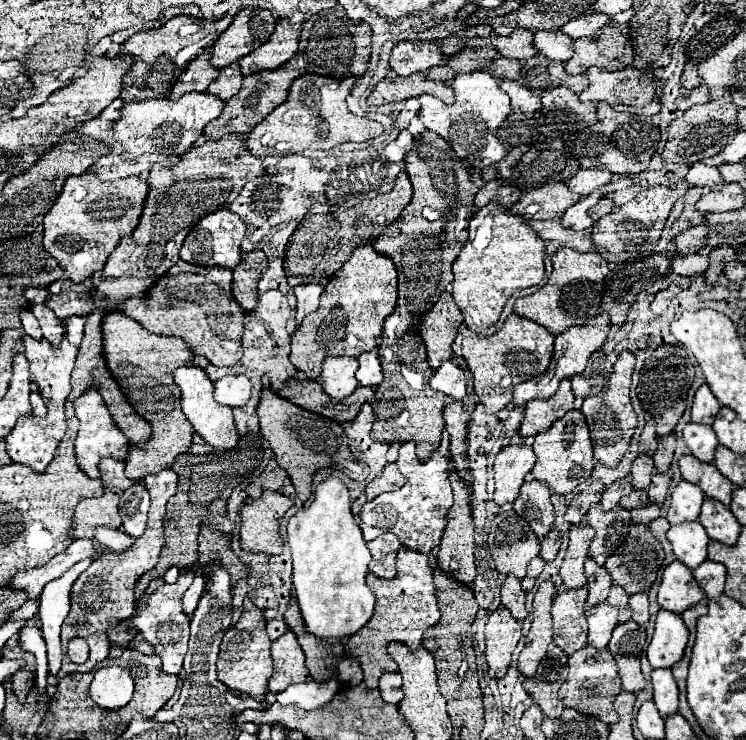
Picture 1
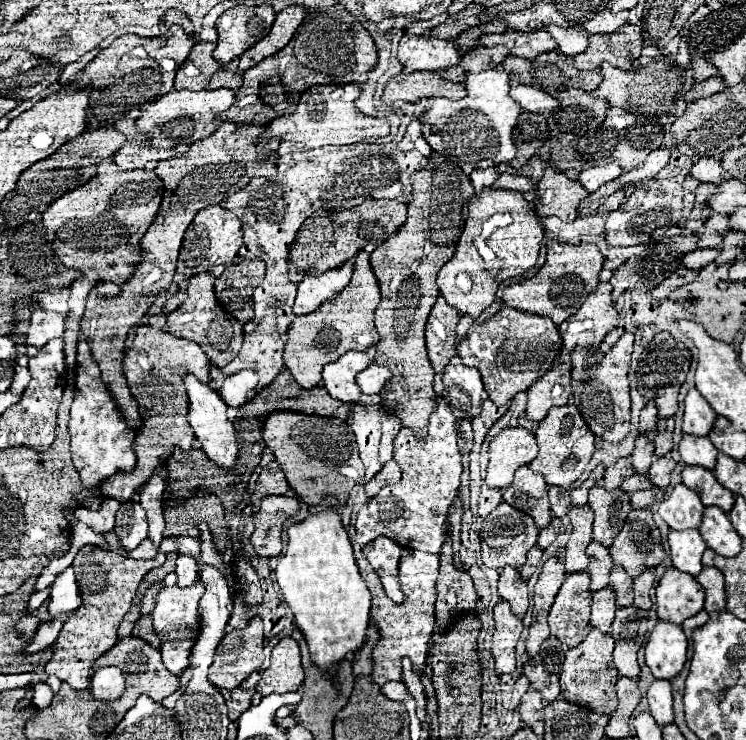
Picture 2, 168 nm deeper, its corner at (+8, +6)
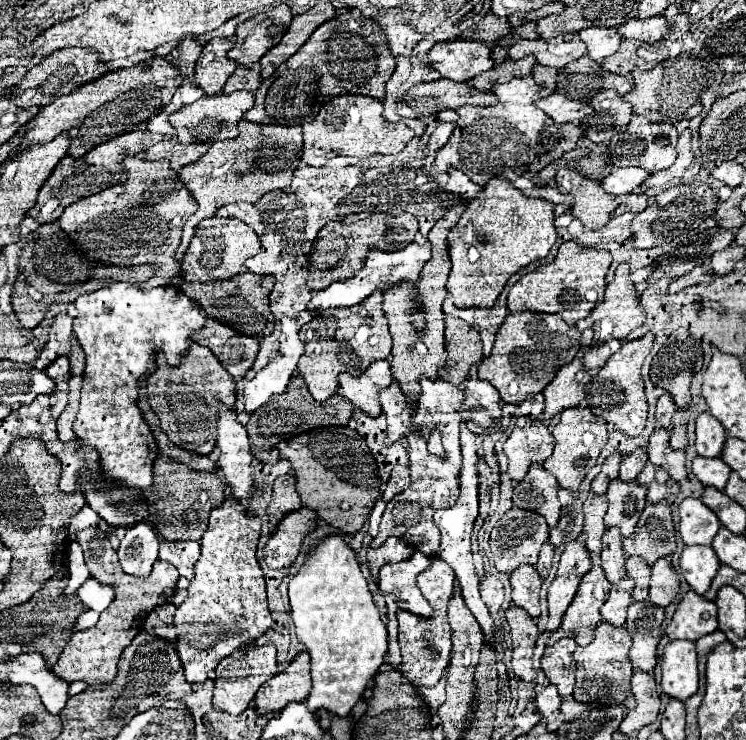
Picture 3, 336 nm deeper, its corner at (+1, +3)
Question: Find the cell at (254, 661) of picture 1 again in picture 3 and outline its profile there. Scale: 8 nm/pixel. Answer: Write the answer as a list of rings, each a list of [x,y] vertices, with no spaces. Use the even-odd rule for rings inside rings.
[[[272,644],[268,646],[246,646],[244,650],[234,652],[232,656],[224,658],[218,668],[214,670],[214,708],[218,712],[228,712],[228,714],[242,714],[250,702],[254,700],[258,688],[268,682],[272,676],[278,674],[278,662],[276,662],[276,648]]]

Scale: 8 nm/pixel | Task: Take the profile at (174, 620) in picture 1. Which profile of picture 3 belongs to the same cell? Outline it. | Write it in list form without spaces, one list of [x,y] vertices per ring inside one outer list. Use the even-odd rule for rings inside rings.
[[[226,498],[210,512],[210,524],[200,540],[200,558],[194,566],[194,580],[188,586],[188,600],[178,606],[174,628],[178,634],[178,656],[190,684],[206,682],[208,674],[232,652],[254,644],[268,628],[272,618],[266,602],[266,584],[256,560],[262,520],[248,514],[238,502]]]

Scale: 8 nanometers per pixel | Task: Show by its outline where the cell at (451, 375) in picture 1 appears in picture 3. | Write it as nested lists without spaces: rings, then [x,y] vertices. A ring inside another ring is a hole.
[[[466,378],[462,386],[466,392],[460,406],[460,416],[468,424],[468,430],[474,434],[500,432],[502,400],[496,388],[486,380],[476,378]]]

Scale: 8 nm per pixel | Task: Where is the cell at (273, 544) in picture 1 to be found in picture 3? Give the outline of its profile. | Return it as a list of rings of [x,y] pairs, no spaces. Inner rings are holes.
[[[300,508],[298,512],[290,512],[280,522],[278,530],[270,536],[266,546],[266,564],[268,568],[288,568],[296,562],[300,554],[300,546],[306,534],[316,530],[318,514],[310,508]]]

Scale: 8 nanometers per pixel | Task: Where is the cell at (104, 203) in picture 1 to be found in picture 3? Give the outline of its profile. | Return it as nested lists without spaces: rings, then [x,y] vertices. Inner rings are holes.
[[[136,154],[128,156],[122,166],[128,172],[128,180],[124,184],[116,184],[74,202],[58,218],[58,224],[70,236],[70,240],[74,240],[80,250],[86,250],[86,256],[94,258],[96,262],[112,266],[158,266],[160,270],[156,276],[140,284],[142,290],[166,286],[180,272],[176,248],[180,246],[182,228],[188,216],[196,212],[198,204],[190,196],[188,188],[180,182],[178,172],[172,170],[168,160],[148,162],[142,158],[142,154]]]

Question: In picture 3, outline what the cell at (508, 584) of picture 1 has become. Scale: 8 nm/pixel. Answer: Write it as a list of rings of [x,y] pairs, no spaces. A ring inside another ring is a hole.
[[[520,566],[510,576],[512,602],[524,608],[532,618],[540,616],[540,586],[542,576],[534,566]]]

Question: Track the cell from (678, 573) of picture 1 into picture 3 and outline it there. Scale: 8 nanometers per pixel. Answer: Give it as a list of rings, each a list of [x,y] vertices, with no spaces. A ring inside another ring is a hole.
[[[690,590],[678,604],[674,618],[666,628],[666,636],[670,640],[696,642],[700,636],[712,634],[714,630],[718,630],[716,604]]]

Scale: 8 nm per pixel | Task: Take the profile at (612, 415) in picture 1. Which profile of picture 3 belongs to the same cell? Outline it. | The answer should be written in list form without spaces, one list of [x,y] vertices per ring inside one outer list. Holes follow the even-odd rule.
[[[648,332],[640,340],[632,340],[632,342],[622,344],[622,348],[616,354],[612,354],[608,358],[608,362],[604,364],[604,368],[600,368],[600,372],[596,376],[592,376],[592,380],[586,384],[586,400],[588,400],[588,406],[590,408],[618,406],[620,412],[622,412],[622,418],[608,418],[608,422],[614,424],[616,428],[620,428],[622,432],[628,432],[628,434],[636,434],[646,424],[648,404],[646,404],[644,380],[642,380],[640,368],[642,368],[644,358],[652,350],[652,342],[654,342],[654,334]]]

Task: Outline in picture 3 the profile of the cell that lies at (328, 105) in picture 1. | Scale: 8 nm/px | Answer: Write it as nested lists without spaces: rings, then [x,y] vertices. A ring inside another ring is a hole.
[[[336,96],[316,116],[314,122],[304,126],[304,156],[308,166],[324,166],[332,156],[370,158],[374,154],[398,154],[414,138],[414,132],[402,122],[388,122],[382,116],[382,102],[370,96]]]

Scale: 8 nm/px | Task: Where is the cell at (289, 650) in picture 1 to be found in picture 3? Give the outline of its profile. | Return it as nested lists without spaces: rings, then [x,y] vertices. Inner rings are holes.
[[[300,652],[282,674],[276,674],[272,680],[260,686],[256,694],[256,712],[280,712],[290,702],[304,702],[310,694],[310,656]]]

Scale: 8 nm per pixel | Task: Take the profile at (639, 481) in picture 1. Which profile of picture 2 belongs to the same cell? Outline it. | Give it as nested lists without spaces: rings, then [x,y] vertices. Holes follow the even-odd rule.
[[[639,435],[635,439],[635,451],[631,455],[631,465],[637,473],[647,473],[653,463],[653,441],[649,441],[645,435]]]

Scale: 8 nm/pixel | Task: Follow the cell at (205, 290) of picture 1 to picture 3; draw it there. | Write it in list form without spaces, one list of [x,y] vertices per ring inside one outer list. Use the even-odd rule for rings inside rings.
[[[208,318],[204,328],[192,334],[196,344],[208,346],[212,354],[220,360],[220,364],[236,378],[244,378],[244,374],[254,366],[258,354],[258,338],[254,336],[240,336],[232,328],[218,324],[216,320]]]

